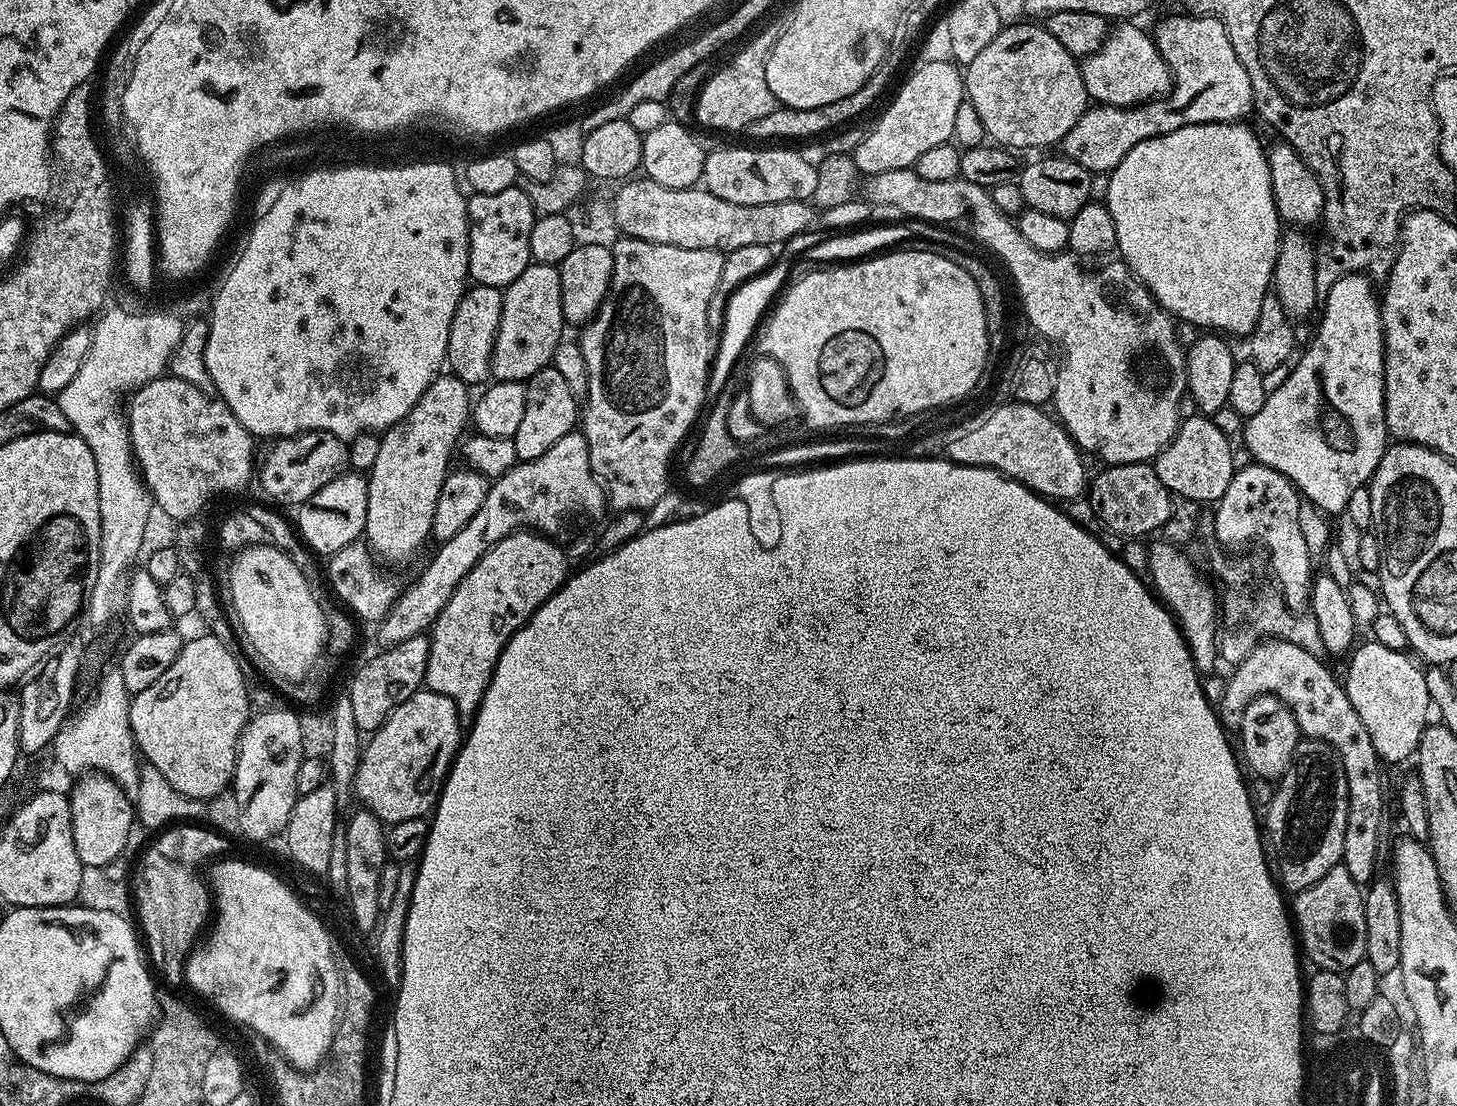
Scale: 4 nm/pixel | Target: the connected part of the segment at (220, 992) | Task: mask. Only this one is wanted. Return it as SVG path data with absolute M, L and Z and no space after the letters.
M228 859L211 865L212 933L208 941L189 956L184 966L184 980L194 991L208 996L222 1015L229 1016L236 1024L253 1028L264 1039L261 1041L275 1049L293 1069L310 1072L319 1067L329 1053L340 1015L337 971L329 955L328 939L321 931L324 923L316 923L312 912L299 908L296 900L285 892L288 884L270 869L248 860Z

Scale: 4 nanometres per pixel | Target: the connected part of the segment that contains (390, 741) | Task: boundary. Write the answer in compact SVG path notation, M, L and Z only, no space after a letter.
M421 690L415 692L406 702L396 707L381 728L376 729L367 737L360 754L360 765L356 774L354 796L361 800L367 811L373 812L385 825L391 826L398 822L406 822L410 818L427 817L435 809L440 798L440 789L444 786L444 778L448 774L456 753L462 743L462 725L460 715L446 698L446 694Z

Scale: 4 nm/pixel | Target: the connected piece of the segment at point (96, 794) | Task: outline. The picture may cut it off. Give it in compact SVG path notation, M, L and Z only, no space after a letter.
M89 772L81 775L75 781L72 792L67 793L72 815L72 833L74 834L74 850L78 850L78 858L84 867L104 867L114 858L125 855L124 847L132 836L132 824L134 828L134 804L129 793L123 792L109 776L103 776L101 772Z

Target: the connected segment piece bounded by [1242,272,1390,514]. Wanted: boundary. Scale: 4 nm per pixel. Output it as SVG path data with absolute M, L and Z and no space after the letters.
M1351 272L1348 276L1338 278L1338 282L1334 282L1334 286L1330 286L1328 295L1322 300L1324 313L1320 316L1320 325L1317 326L1316 333L1313 334L1312 341L1309 342L1308 349L1304 352L1304 357L1300 361L1297 359L1291 365L1292 373L1277 388L1273 387L1269 391L1266 406L1262 406L1262 410L1258 410L1258 414L1247 417L1244 421L1242 441L1244 440L1249 454L1252 455L1249 457L1255 463L1265 464L1286 474L1290 478L1290 482L1300 489L1303 499L1325 514L1343 513L1347 509L1350 494L1354 494L1354 490L1365 487L1371 481L1374 470L1378 466L1378 462L1382 462L1384 452L1390 443L1386 426L1386 410L1384 409L1384 327L1380 313L1381 301L1378 299L1377 293L1376 296L1372 293L1372 287L1374 287L1373 281L1358 272Z

